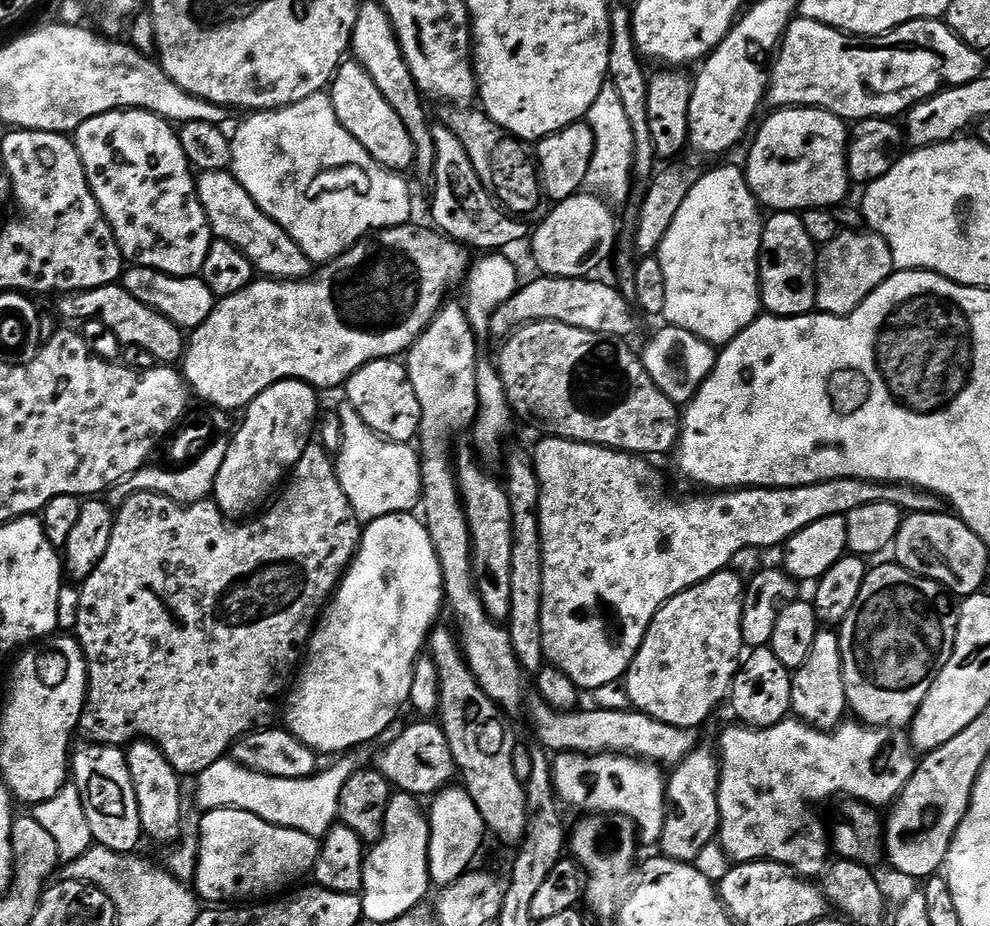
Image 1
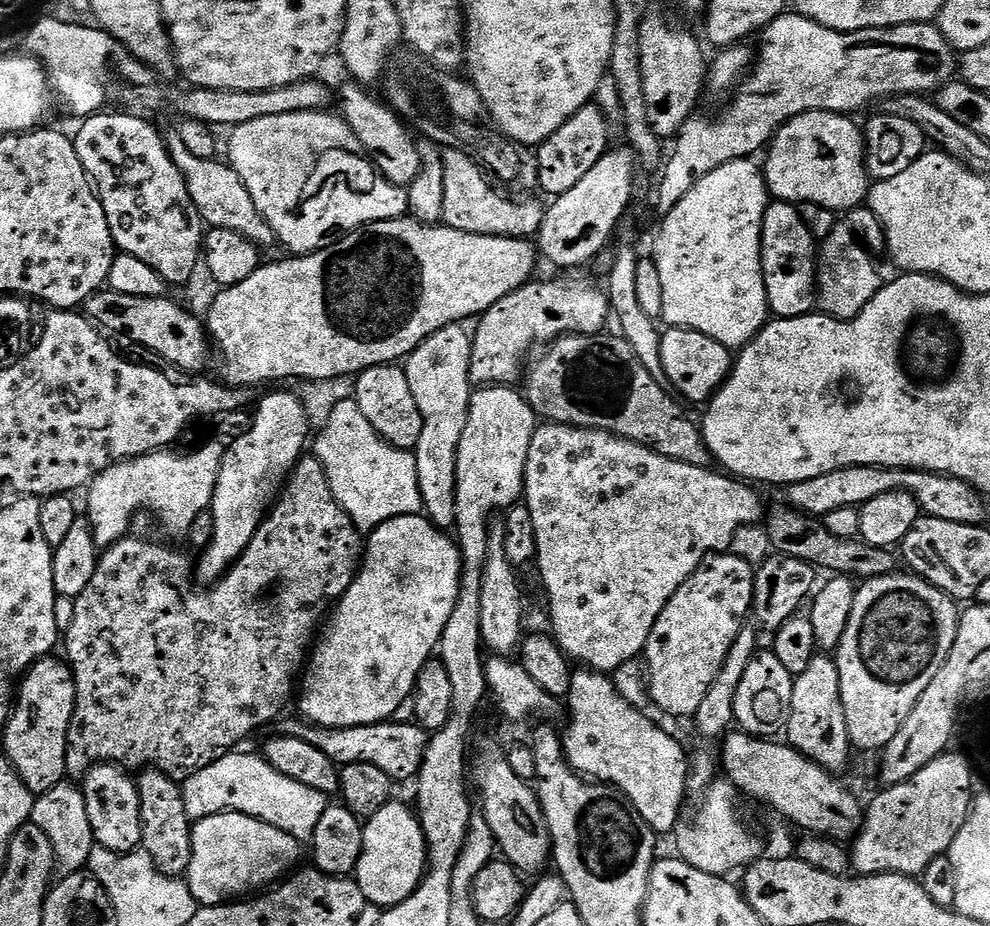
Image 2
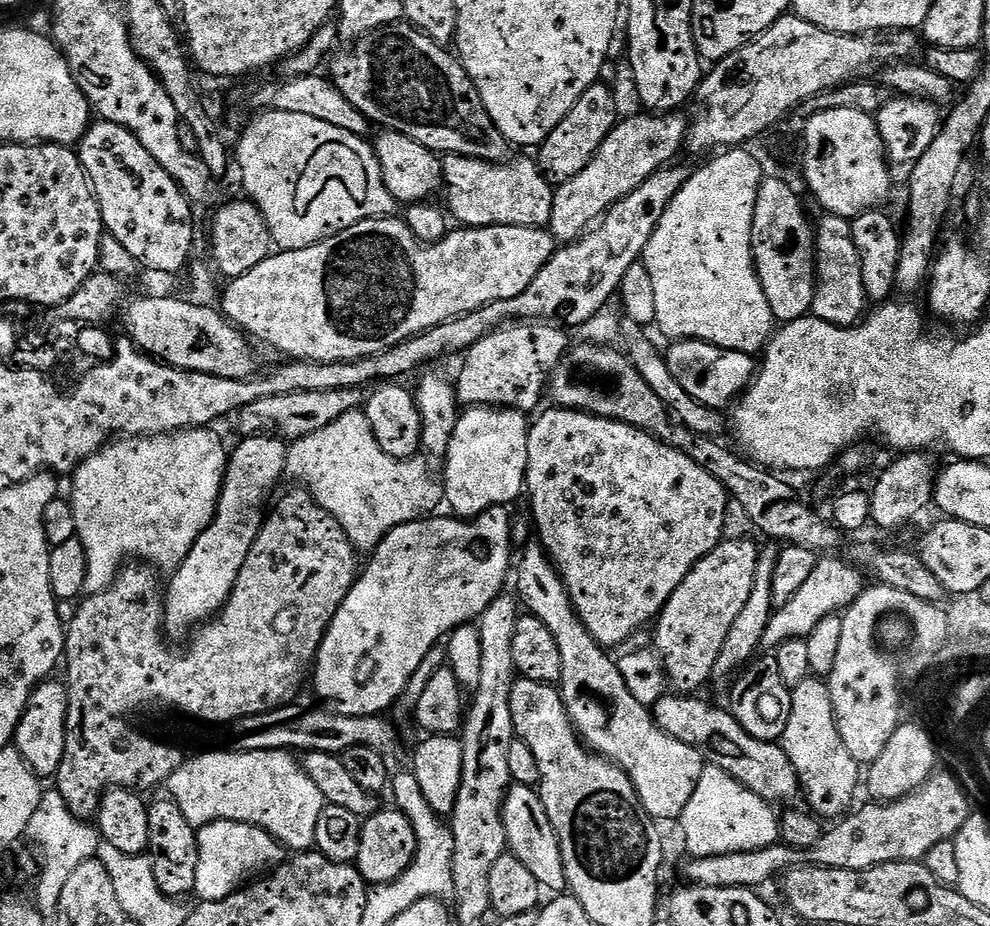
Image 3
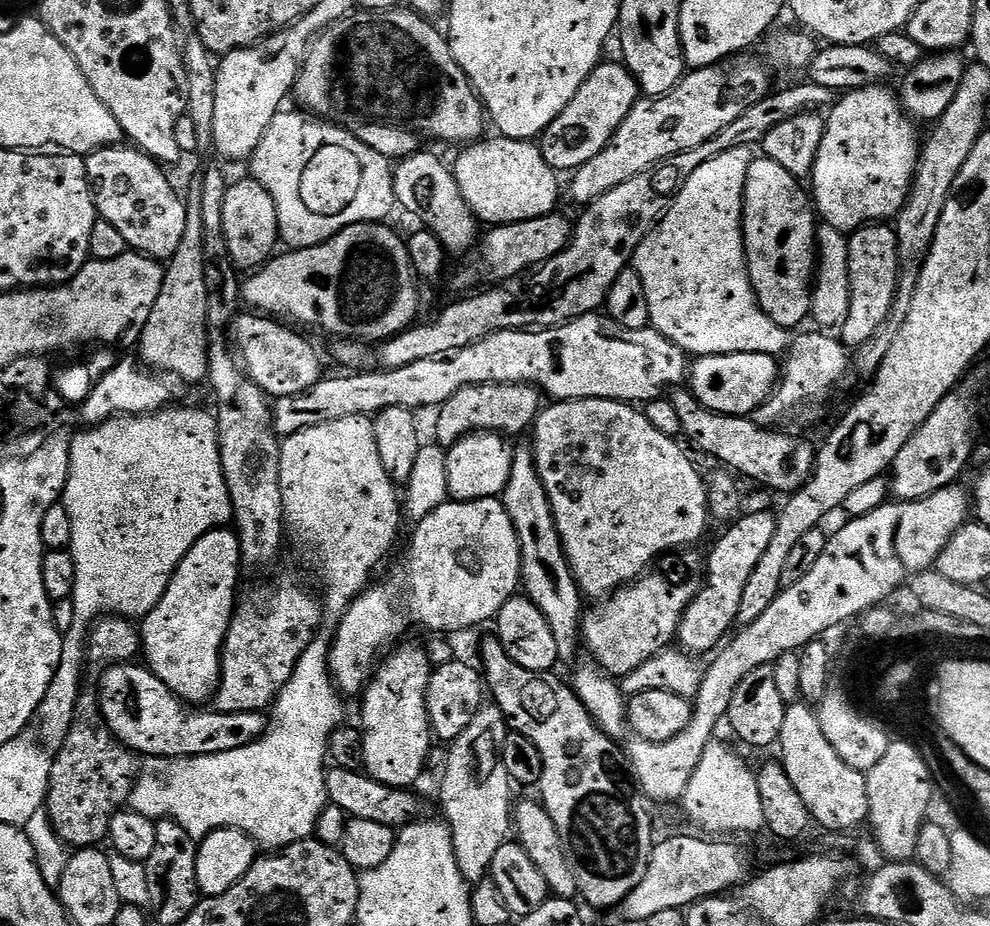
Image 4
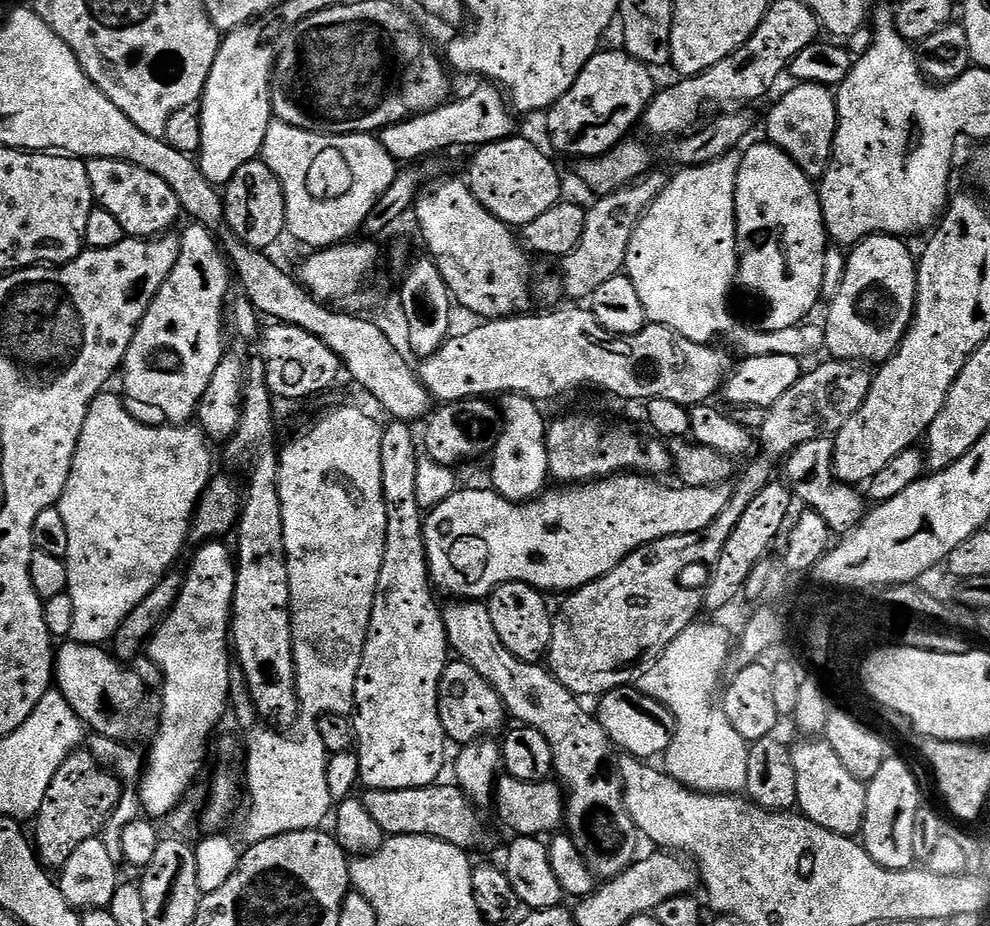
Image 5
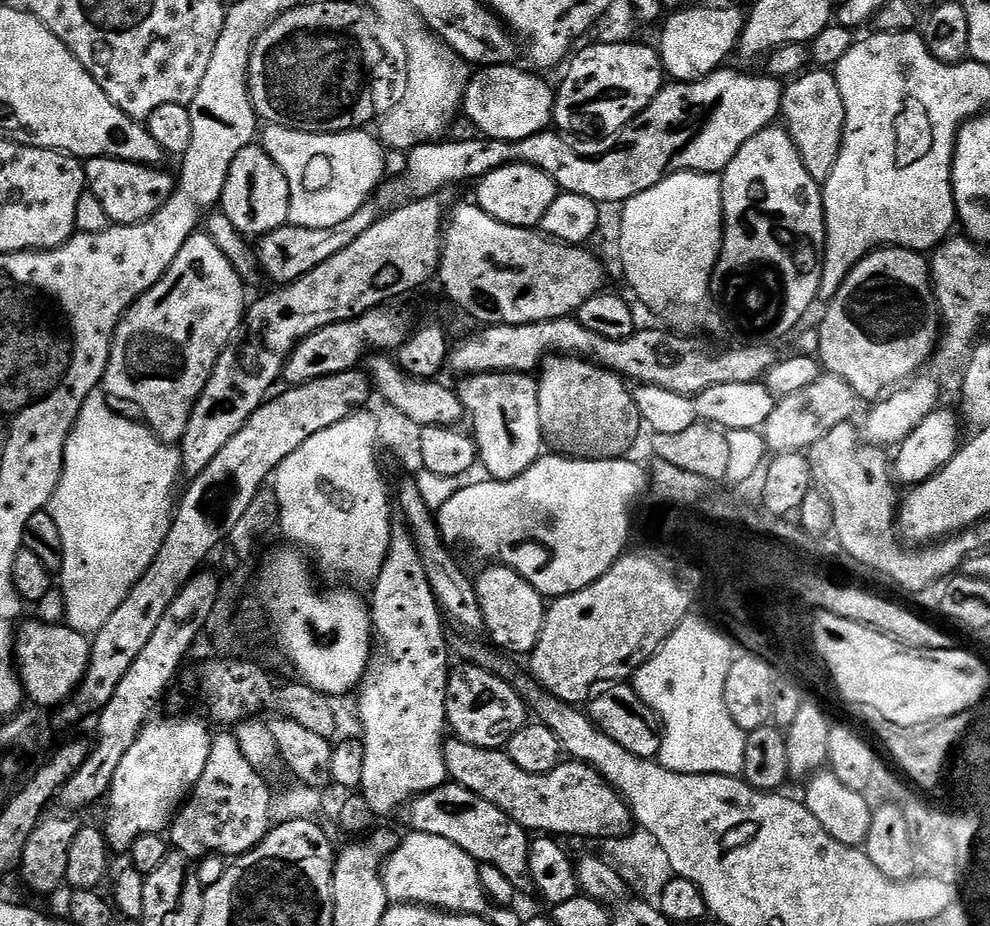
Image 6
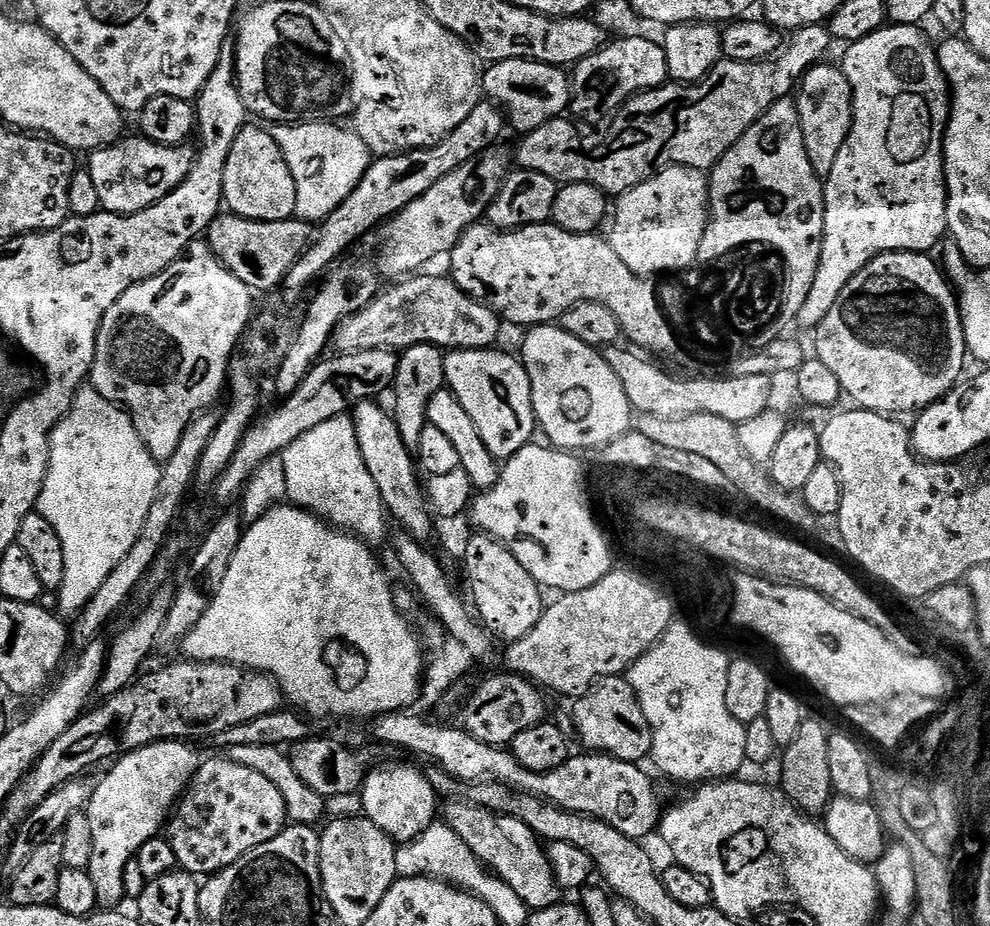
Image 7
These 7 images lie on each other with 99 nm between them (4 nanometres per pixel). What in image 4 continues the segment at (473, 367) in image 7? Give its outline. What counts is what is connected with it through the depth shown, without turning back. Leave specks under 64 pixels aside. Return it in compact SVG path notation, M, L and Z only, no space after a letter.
M527 447L524 448L515 449L508 469L508 481L502 493L504 509L506 514L510 514L510 522L514 522L516 541L520 547L518 580L523 595L534 602L534 606L542 610L542 618L550 622L550 630L554 630L554 642L558 642L558 654L561 661L567 662L575 658L576 642L578 646L581 639L582 593L572 576L568 559L564 557L564 547L560 544L560 535L533 453Z

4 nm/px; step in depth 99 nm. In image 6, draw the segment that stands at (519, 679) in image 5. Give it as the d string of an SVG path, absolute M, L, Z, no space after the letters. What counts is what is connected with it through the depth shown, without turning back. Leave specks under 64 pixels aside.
M405 479L406 482L400 488L400 493L395 493L394 500L398 505L398 512L404 515L407 531L412 537L414 546L418 550L418 558L422 562L422 570L426 570L426 582L430 582L430 590L436 601L440 603L440 611L449 621L461 624L463 631L468 634L484 632L484 619L482 618L482 606L478 606L478 594L473 577L467 576L460 569L457 557L451 548L440 537L440 526L434 510L426 506L426 498L422 498L420 488L415 479Z

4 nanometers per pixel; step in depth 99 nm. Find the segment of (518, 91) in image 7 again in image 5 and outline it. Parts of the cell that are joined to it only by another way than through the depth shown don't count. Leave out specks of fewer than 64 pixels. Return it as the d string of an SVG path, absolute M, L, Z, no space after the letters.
M491 82L477 84L480 85L461 100L453 99L435 108L429 108L427 112L409 115L406 120L399 120L397 124L381 128L378 139L386 154L393 156L397 162L418 162L423 158L440 154L436 152L450 147L451 144L475 150L486 144L507 140L514 132L512 128L514 112L505 93Z

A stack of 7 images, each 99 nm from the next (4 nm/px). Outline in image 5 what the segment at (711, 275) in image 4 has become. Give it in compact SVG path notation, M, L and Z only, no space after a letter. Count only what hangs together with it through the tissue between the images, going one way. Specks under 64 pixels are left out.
M733 150L722 158L711 160L709 164L685 167L677 176L673 175L668 184L658 194L658 198L648 207L644 217L638 222L626 250L623 271L634 282L638 298L642 298L642 310L646 310L649 321L661 324L690 342L711 344L720 342L725 336L745 357L786 354L797 358L823 353L824 325L817 322L805 322L795 328L759 332L757 328L732 317L732 308L728 305L728 295L736 284L736 178L741 153Z

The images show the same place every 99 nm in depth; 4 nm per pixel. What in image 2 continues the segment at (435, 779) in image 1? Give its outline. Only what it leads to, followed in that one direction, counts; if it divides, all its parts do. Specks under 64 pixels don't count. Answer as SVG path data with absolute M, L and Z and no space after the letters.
M295 719L283 721L283 724L285 723L282 728L283 735L302 738L310 742L310 746L318 746L318 750L322 750L322 754L326 754L326 758L330 758L337 766L354 762L370 762L370 766L378 766L378 770L383 770L393 782L415 781L420 775L424 757L428 754L429 733L415 722L409 722L409 724L385 722L349 728L318 728L315 724L307 723L303 719Z

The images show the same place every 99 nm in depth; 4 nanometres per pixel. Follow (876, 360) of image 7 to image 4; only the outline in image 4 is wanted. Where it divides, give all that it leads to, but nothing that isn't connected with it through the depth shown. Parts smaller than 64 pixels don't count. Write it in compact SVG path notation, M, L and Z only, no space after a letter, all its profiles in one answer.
M873 222L856 229L847 237L849 246L849 314L838 328L838 336L849 349L865 343L874 330L890 314L899 280L898 242L896 233L887 223Z

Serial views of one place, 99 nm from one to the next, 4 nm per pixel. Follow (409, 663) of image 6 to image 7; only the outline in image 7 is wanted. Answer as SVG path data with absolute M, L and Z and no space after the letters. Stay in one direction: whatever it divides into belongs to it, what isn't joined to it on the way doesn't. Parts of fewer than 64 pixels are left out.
M388 764L377 772L376 769L369 771L359 795L363 815L400 846L418 839L431 826L432 819L438 816L438 797L434 786L423 771L420 773L408 764Z

